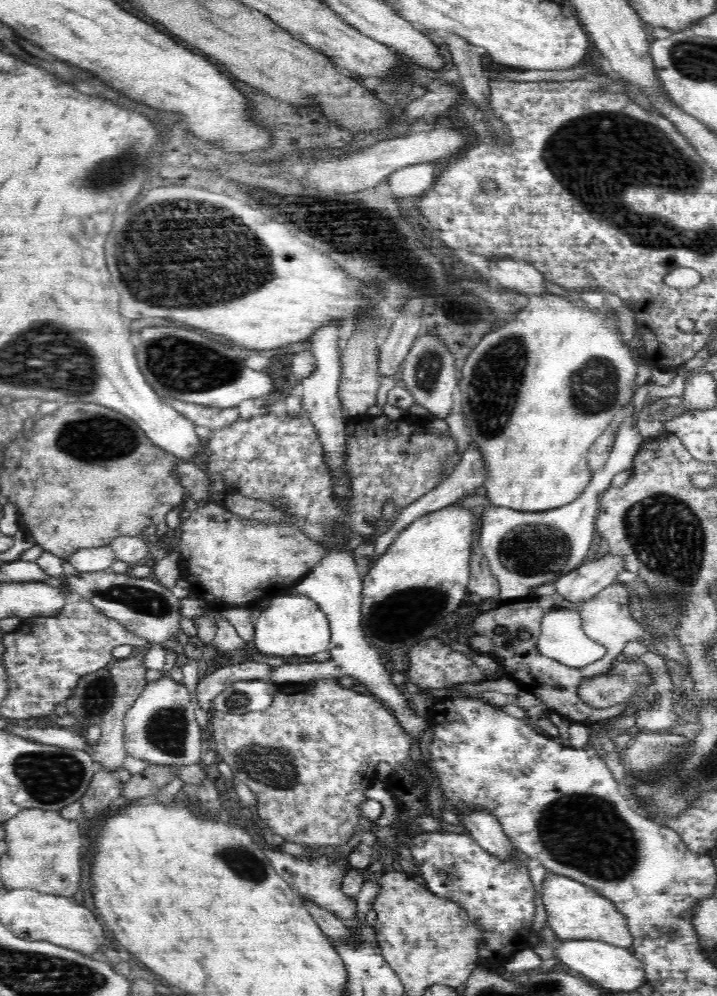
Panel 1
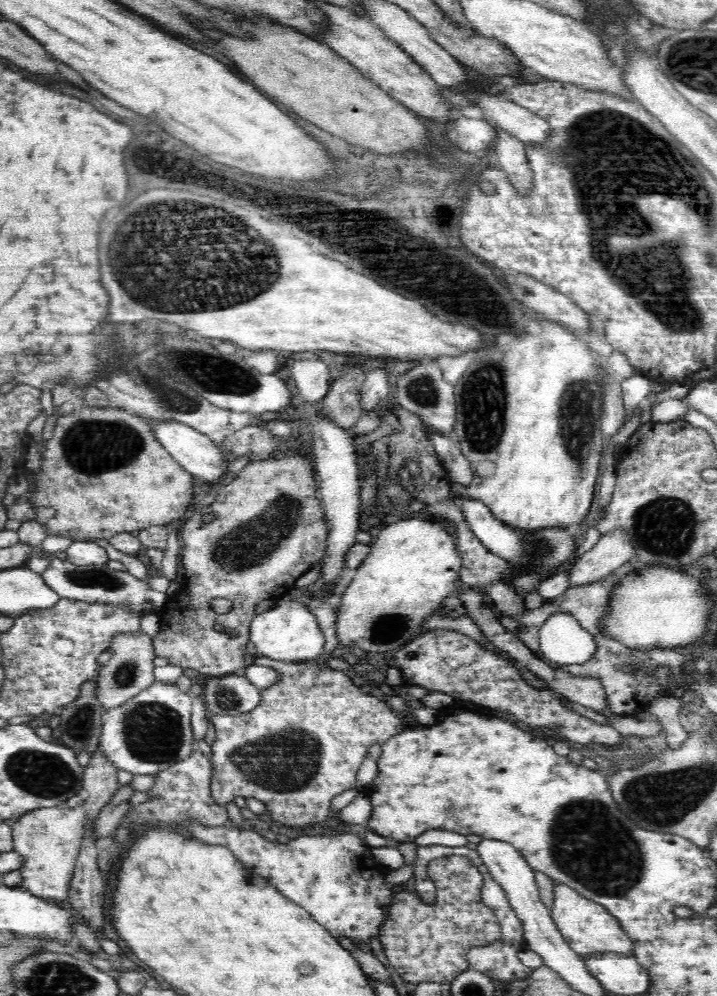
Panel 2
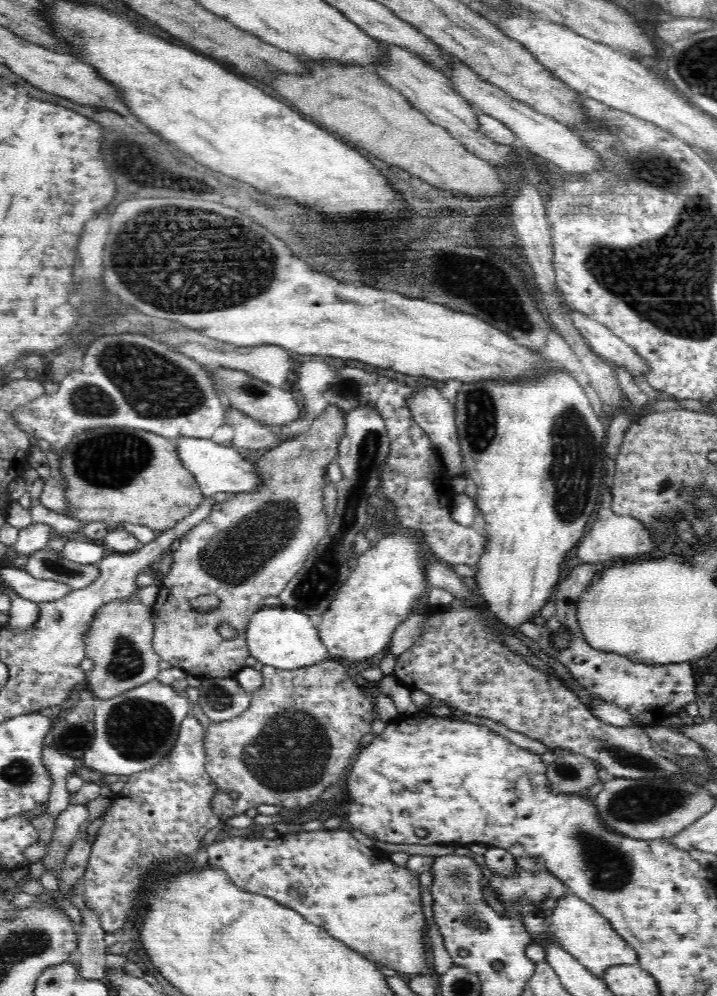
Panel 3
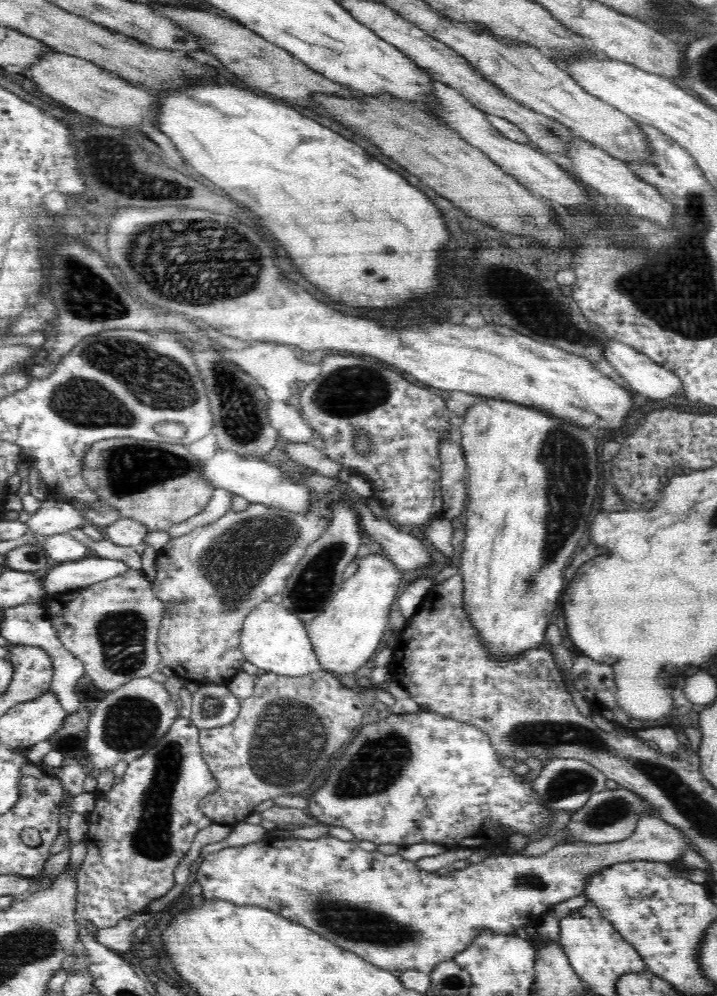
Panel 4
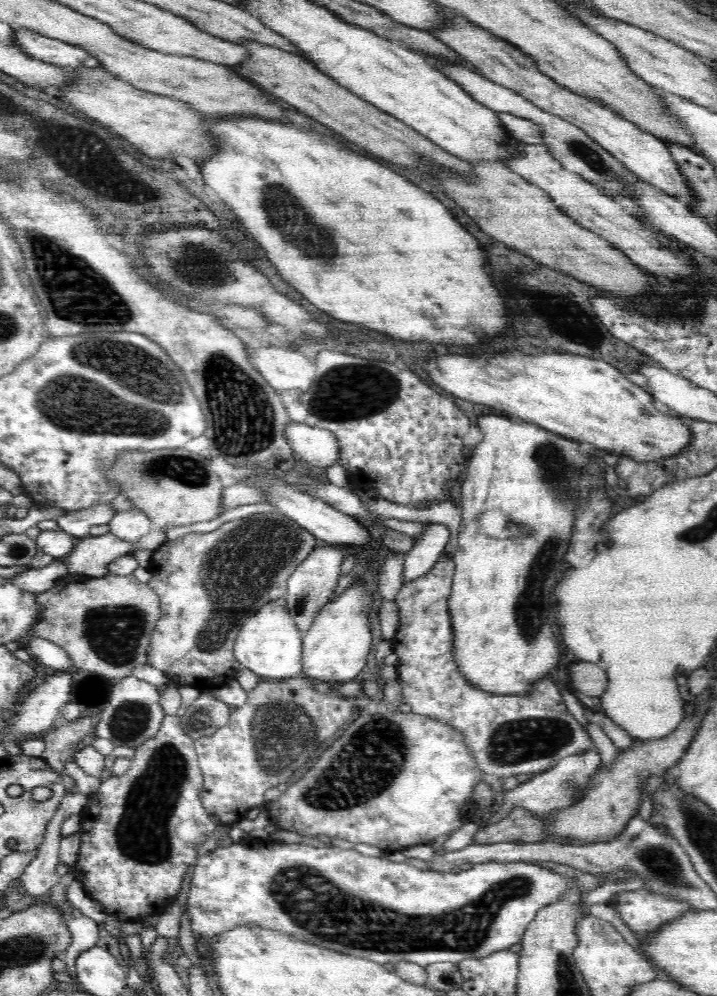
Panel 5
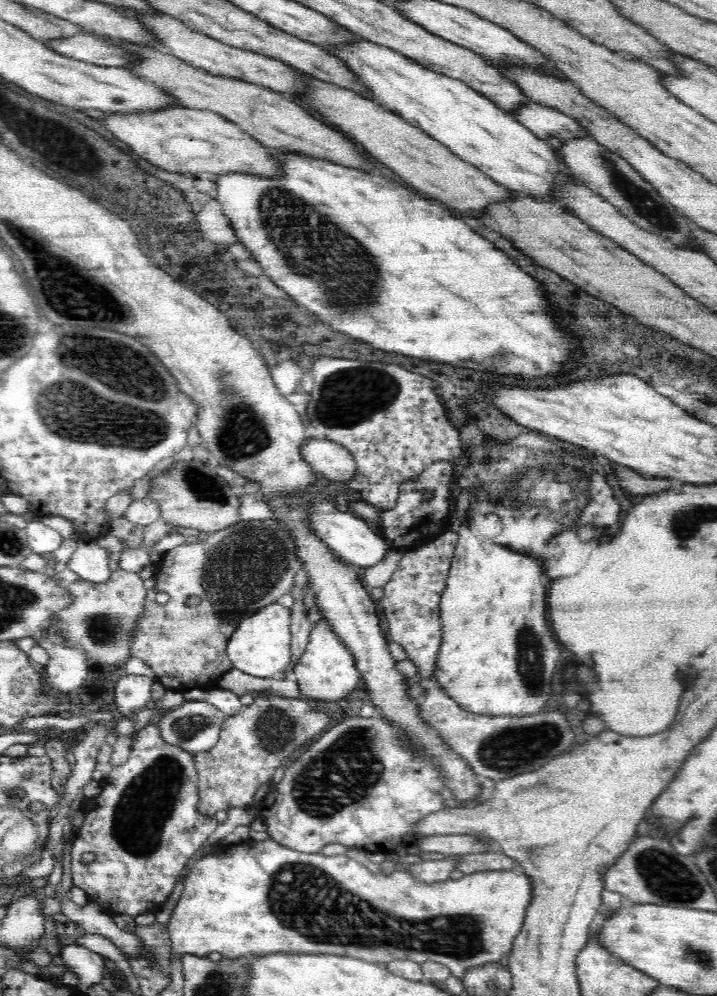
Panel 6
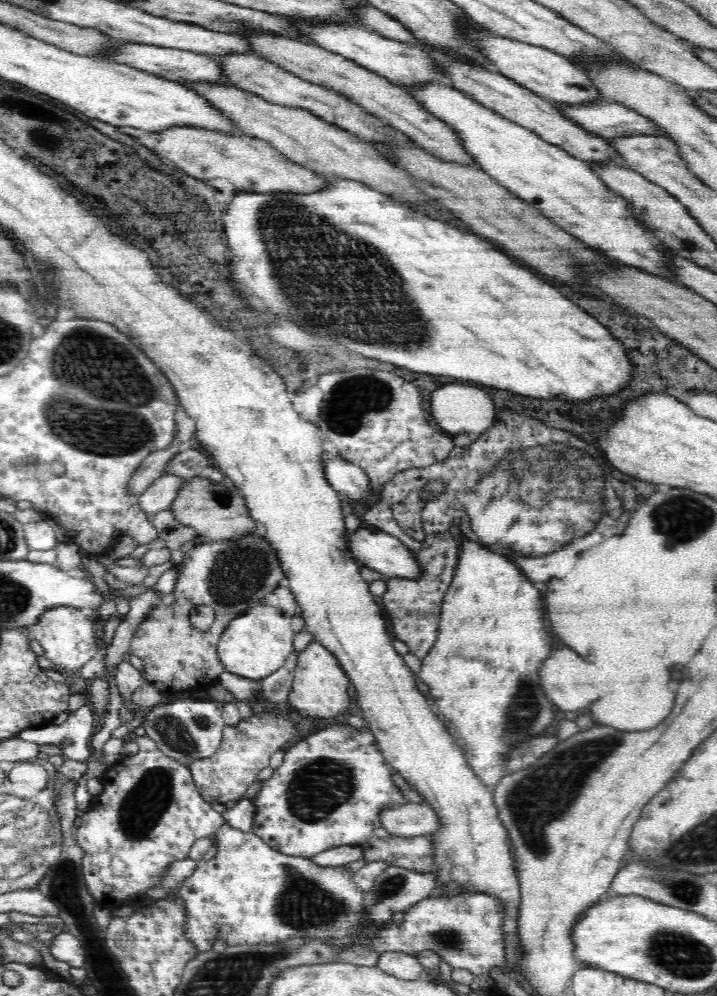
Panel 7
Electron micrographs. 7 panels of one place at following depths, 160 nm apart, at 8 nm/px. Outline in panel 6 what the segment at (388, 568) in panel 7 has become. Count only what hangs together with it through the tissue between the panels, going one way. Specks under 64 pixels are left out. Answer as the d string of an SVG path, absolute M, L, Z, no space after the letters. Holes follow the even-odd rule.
M332 509L330 512L310 514L309 526L313 526L313 533L326 543L334 554L338 554L352 565L364 568L374 566L380 562L391 547L385 537L379 536L368 526L367 521L351 512L340 512Z

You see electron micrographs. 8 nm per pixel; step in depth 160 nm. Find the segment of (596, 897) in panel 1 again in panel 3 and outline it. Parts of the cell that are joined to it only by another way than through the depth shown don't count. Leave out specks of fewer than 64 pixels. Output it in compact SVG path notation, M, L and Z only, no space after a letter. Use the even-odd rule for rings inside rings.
M576 895L556 899L553 914L548 918L549 932L570 955L576 957L597 978L606 974L607 968L623 964L638 964L638 954L620 937L600 912Z

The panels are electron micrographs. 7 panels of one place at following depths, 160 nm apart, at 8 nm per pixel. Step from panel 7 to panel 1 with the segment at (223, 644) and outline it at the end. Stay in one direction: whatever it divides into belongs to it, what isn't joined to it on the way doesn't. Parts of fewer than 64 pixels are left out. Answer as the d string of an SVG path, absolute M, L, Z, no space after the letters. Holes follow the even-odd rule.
M282 595L271 598L269 605L256 618L254 625L253 648L264 655L273 654L274 656L294 657L294 656L312 656L318 652L324 652L329 649L331 640L331 630L329 627L328 617L322 614L321 608L317 602L310 597L302 595Z

